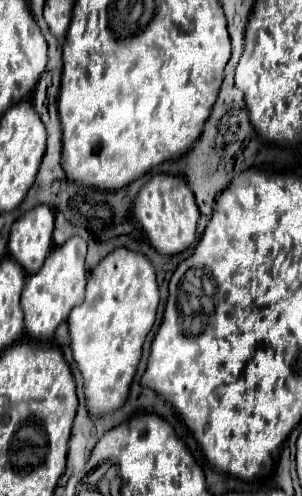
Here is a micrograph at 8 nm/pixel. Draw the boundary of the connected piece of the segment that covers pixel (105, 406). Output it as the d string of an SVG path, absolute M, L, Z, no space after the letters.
M125 246L109 252L89 274L87 292L79 306L75 306L69 314L69 334L71 334L71 350L77 362L77 368L85 380L85 396L87 408L93 416L103 416L123 406L129 394L129 384L137 372L137 364L141 358L141 346L145 336L153 328L155 314L159 306L159 290L155 282L155 268L147 256L141 252L133 252Z

